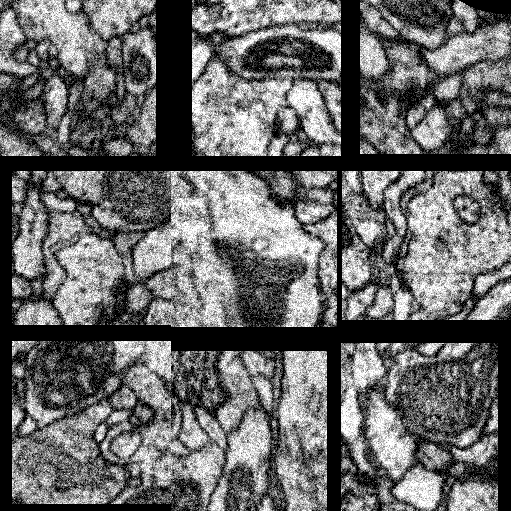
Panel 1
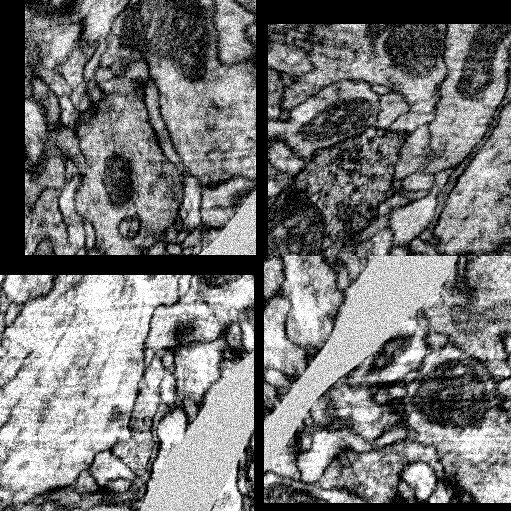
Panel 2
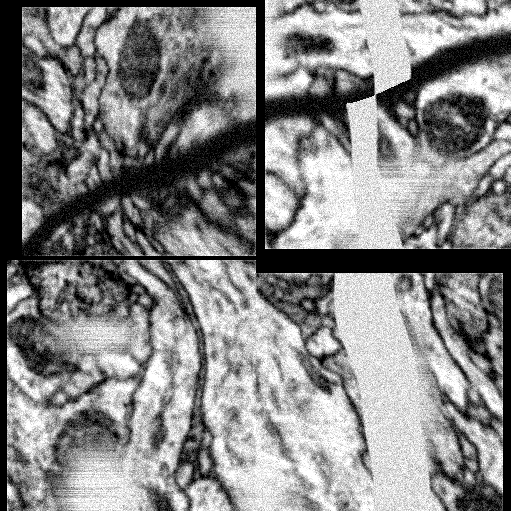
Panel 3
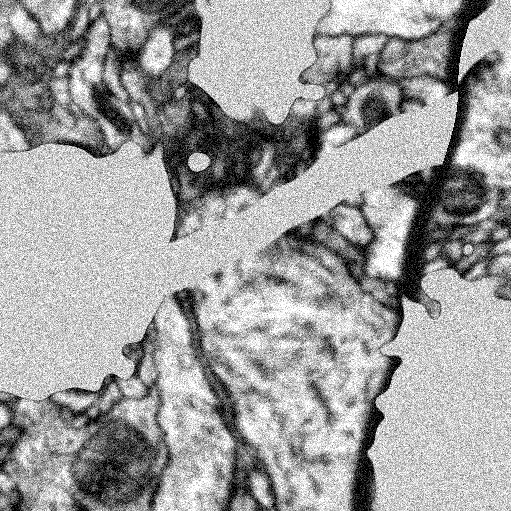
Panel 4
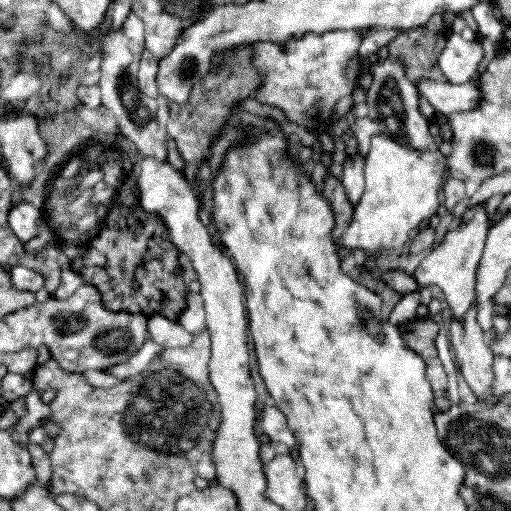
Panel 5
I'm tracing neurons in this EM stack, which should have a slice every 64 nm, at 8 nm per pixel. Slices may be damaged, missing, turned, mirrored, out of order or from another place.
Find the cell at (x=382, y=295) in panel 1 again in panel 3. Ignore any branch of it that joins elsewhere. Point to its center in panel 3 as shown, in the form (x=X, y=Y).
(x=78, y=169)

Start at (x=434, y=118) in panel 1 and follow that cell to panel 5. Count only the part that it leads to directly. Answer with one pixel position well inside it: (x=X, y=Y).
(x=459, y=63)

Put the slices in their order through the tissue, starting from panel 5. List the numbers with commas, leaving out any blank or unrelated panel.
5, 4, 3, 2, 1

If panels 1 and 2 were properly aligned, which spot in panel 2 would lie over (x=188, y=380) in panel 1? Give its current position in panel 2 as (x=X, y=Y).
(x=378, y=143)

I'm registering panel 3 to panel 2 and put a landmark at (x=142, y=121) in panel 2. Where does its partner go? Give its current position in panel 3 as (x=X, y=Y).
(x=153, y=139)

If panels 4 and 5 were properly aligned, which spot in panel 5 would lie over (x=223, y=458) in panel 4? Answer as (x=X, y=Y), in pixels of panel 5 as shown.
(x=253, y=410)

